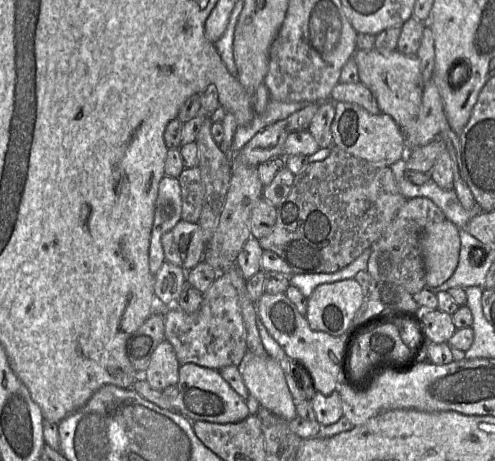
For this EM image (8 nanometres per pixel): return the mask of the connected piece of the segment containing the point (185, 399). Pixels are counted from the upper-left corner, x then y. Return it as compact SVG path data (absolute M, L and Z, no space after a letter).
M195 363L180 365L178 382L161 392L171 404L173 410L188 418L191 422L238 423L250 416L246 400L231 388L218 370L202 367Z

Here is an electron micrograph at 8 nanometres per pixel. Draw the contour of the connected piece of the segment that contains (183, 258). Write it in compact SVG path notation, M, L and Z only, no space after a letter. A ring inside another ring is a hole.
M181 219L162 236L162 246L164 262L177 265L186 272L196 267L204 258L204 235L198 223Z

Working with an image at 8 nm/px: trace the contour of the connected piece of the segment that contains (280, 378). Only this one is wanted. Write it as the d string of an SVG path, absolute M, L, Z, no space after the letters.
M247 351L240 371L250 395L260 406L286 422L297 417L296 404L280 361L268 354L255 355Z

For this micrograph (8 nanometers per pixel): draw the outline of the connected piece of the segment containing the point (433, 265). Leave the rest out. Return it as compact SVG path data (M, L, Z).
M445 219L428 225L421 236L426 284L437 287L456 270L461 247L460 228Z

